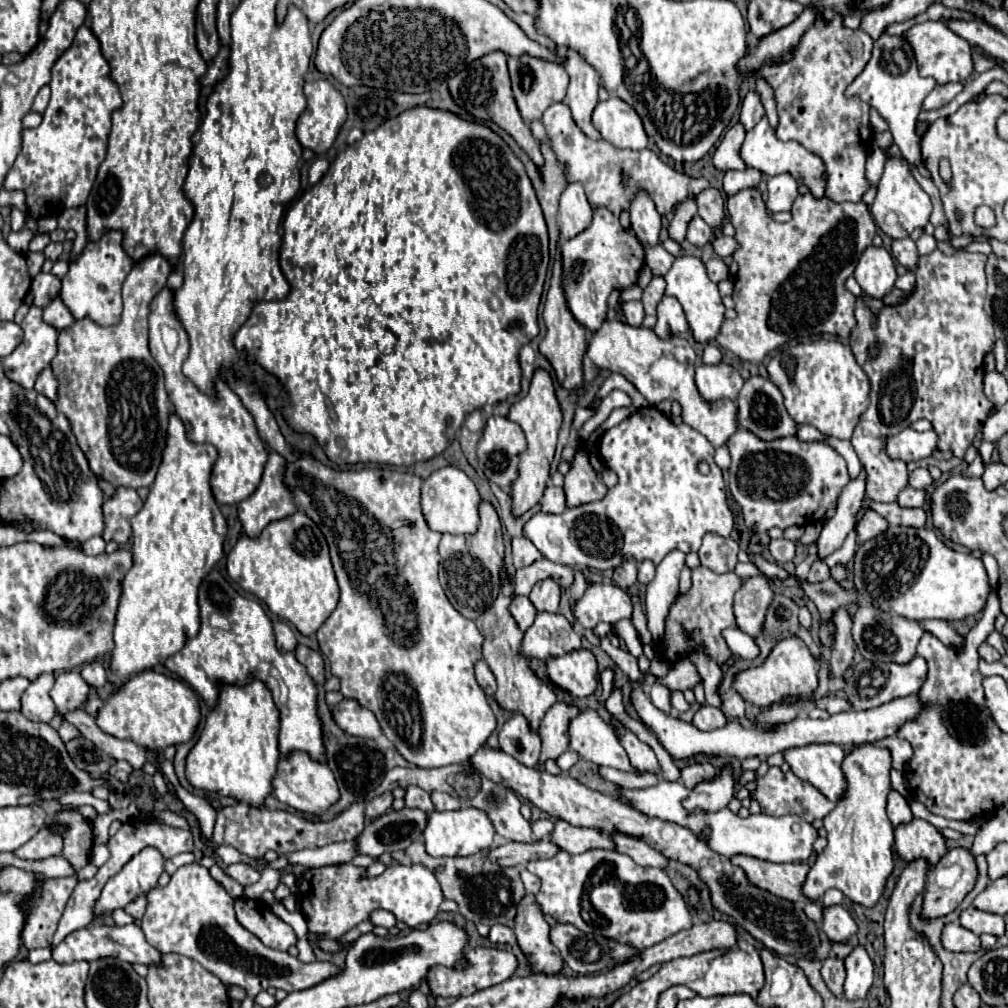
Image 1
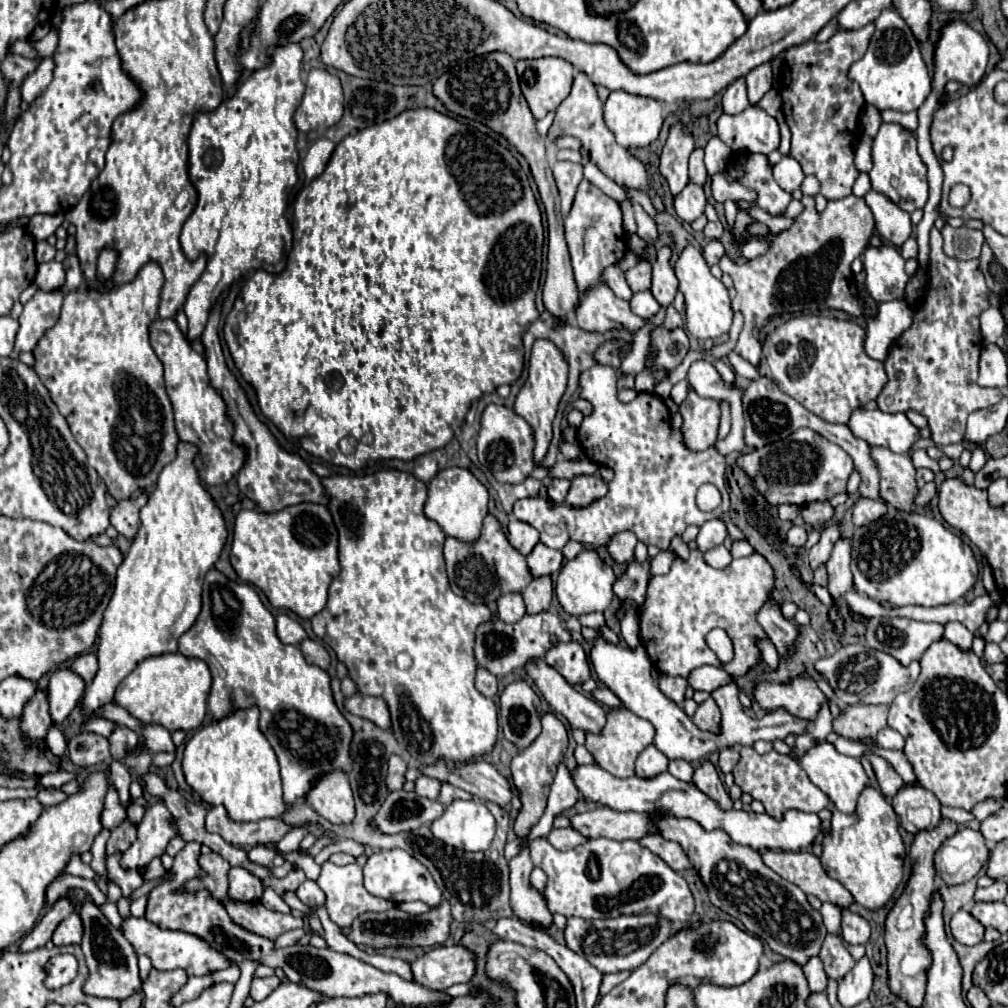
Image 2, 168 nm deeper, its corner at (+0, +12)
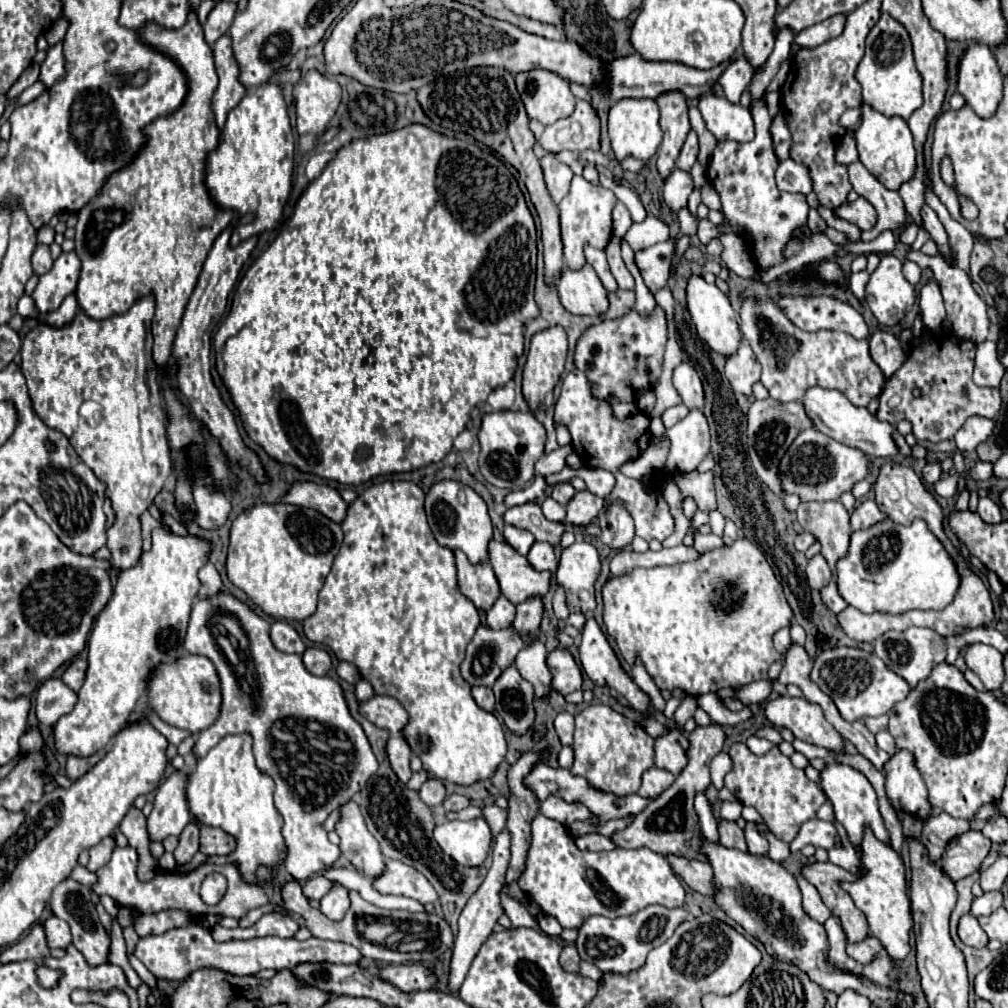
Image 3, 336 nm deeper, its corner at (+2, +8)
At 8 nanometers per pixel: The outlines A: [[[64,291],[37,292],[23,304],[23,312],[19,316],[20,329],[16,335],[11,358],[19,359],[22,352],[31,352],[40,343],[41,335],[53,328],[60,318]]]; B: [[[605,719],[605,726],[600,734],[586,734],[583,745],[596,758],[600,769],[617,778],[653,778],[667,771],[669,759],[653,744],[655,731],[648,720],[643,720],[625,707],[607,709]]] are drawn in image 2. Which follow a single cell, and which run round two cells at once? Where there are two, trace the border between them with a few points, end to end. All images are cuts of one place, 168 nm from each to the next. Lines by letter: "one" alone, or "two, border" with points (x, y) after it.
A: one
B: two, border (652, 744), (648, 745), (635, 758), (635, 775)

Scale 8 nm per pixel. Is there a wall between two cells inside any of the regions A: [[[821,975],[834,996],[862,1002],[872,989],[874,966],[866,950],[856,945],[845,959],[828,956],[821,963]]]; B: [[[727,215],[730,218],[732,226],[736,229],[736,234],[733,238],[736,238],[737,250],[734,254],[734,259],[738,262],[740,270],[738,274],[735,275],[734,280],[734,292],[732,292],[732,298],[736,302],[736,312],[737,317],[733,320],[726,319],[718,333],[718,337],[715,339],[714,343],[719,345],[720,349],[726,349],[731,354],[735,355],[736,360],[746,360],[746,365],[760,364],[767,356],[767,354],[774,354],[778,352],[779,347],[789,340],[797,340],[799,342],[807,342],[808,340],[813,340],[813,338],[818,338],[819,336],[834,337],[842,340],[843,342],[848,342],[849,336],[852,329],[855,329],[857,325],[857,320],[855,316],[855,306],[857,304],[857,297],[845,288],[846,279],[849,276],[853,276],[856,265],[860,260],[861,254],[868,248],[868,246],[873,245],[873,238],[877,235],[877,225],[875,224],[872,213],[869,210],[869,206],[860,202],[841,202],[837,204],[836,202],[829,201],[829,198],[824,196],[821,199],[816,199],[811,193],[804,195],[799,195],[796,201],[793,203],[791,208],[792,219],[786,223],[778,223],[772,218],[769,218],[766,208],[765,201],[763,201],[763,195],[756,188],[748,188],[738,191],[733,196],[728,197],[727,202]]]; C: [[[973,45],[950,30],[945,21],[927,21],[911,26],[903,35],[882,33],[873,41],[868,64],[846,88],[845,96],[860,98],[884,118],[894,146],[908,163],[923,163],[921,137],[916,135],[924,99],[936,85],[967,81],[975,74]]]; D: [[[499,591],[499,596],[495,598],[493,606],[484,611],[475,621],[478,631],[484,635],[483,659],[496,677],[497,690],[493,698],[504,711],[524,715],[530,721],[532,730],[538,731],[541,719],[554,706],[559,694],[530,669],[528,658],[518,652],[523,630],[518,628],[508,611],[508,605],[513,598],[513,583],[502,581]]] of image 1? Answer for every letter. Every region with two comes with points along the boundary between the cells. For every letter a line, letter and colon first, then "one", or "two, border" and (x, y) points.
A: two, border (844, 959), (844, 978), (843, 997)
B: one
C: two, border (902, 36), (911, 45), (918, 72), (922, 76), (931, 77), (937, 84)
D: one

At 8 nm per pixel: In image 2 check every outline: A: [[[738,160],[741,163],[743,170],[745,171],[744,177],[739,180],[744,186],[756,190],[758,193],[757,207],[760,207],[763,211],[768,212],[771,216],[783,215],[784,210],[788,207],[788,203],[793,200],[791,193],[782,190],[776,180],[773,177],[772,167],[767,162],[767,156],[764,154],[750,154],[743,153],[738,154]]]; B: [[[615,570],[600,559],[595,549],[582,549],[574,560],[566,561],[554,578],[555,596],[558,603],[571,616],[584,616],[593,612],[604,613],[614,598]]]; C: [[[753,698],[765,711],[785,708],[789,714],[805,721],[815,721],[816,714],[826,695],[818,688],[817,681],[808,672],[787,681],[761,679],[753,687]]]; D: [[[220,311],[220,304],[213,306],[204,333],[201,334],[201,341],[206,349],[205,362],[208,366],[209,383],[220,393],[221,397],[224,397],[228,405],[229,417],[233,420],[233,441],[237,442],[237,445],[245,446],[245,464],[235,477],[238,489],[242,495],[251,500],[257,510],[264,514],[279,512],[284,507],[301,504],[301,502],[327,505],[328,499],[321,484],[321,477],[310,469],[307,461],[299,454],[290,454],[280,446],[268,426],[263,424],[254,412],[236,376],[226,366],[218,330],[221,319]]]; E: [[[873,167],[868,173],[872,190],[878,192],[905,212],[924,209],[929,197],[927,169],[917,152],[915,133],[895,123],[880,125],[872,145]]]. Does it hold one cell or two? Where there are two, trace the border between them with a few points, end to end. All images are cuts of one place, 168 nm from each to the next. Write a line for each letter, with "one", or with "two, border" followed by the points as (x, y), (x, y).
A: one
B: one
C: one
D: one
E: one

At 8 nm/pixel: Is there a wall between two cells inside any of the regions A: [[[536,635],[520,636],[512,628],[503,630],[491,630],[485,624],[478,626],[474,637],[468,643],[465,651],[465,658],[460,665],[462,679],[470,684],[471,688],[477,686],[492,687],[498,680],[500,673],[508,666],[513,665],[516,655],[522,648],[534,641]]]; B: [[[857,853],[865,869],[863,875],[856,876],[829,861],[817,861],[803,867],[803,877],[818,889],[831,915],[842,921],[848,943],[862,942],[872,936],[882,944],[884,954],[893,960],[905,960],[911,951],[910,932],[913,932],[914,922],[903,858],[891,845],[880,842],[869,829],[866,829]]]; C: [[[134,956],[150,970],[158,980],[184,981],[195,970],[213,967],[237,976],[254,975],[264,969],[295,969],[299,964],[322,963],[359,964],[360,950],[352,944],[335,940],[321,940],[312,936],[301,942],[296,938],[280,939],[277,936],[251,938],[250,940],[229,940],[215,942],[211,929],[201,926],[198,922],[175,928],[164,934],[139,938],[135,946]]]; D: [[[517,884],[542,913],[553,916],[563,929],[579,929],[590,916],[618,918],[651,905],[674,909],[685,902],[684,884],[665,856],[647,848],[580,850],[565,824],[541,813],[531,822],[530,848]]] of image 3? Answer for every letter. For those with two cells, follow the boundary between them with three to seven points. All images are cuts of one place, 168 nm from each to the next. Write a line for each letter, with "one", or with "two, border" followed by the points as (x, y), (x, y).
A: one
B: two, border (856, 876), (853, 881), (844, 882), (841, 886), (865, 916), (869, 935)
C: one
D: one

